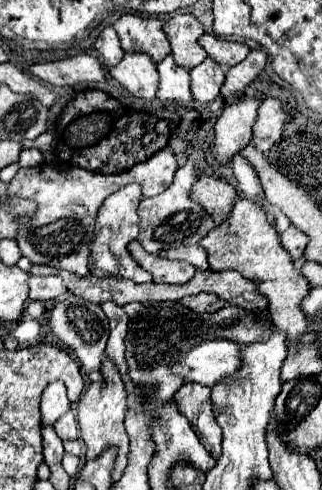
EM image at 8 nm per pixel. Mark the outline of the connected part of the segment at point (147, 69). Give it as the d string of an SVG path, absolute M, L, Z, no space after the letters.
M124 55L124 59L110 69L110 75L138 99L152 101L156 97L160 77L156 63L148 55Z

